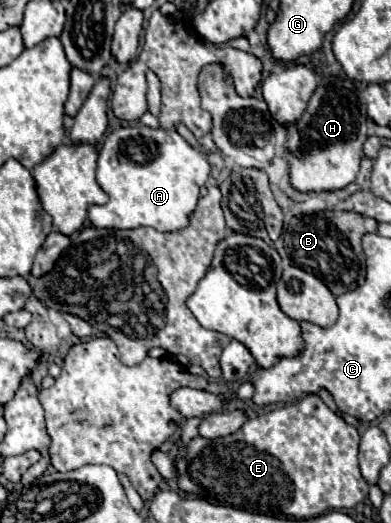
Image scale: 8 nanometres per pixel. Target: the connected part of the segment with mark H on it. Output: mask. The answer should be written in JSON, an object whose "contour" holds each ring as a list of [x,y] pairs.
{"contour":[[[323,77],[307,103],[303,117],[289,127],[289,183],[301,193],[337,191],[355,181],[367,139],[367,109],[353,81]]]}

